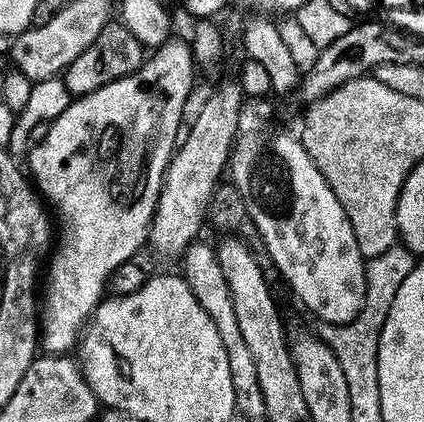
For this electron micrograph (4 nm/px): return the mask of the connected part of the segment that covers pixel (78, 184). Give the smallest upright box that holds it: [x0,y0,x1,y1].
[25,40,197,356]

